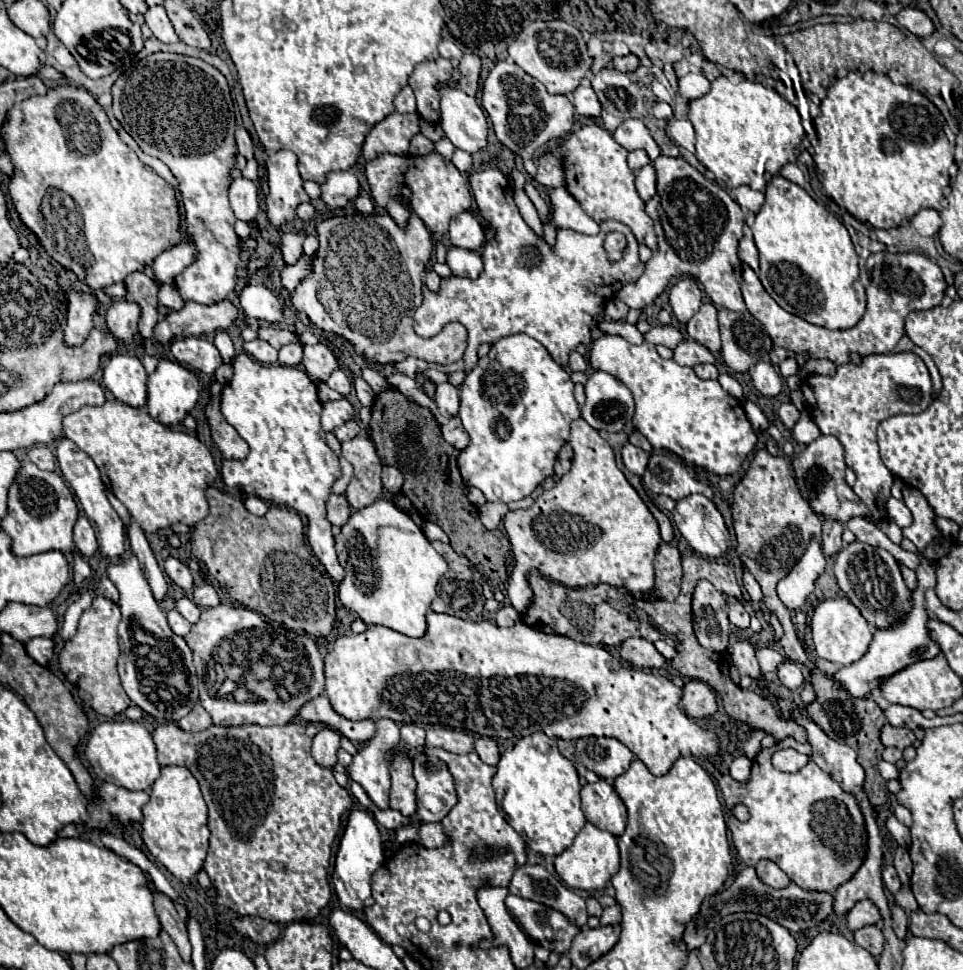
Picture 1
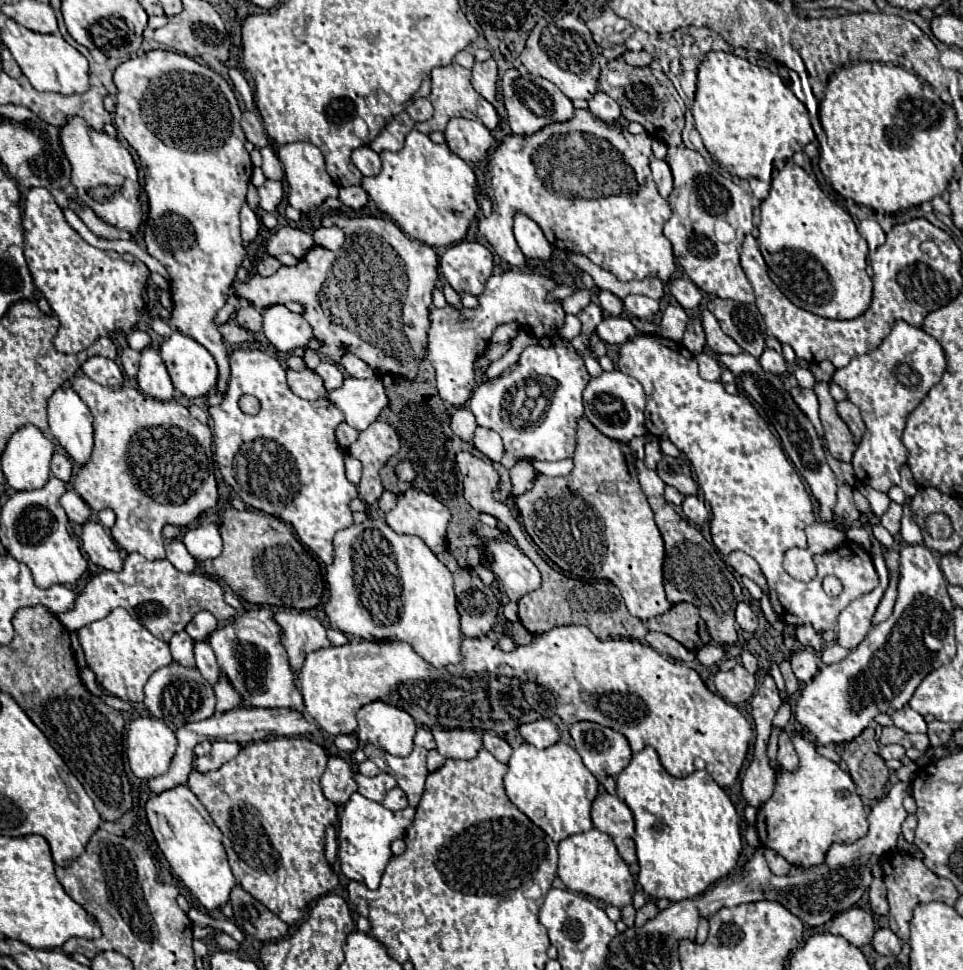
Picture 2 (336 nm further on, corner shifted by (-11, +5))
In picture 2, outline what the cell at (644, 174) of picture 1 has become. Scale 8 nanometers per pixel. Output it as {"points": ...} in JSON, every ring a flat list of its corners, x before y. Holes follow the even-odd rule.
{"points":[[653,158,651,160,651,172,653,172,653,180,659,188,659,194,663,198,669,198,669,194,673,192,673,176,671,176,671,168,665,160]]}

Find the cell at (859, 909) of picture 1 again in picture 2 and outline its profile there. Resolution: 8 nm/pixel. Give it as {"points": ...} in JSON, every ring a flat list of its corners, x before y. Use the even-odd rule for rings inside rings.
{"points":[[849,908,849,910,841,912,839,916,835,916,831,920,829,932,831,934,837,934,837,936,843,936,853,946,861,948,863,944,871,942,873,934,875,934,873,914,871,912,865,912,861,908]]}

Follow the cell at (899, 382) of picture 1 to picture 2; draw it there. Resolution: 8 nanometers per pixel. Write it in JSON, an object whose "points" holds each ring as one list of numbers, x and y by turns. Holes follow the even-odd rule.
{"points":[[897,320,895,326,891,328,891,334,881,342,881,346,877,350,871,350,869,354,863,354,863,356,855,356,845,368,839,368,833,374,835,384,839,384,847,392,847,398,855,406,859,406,861,416,867,424,865,436,859,442,859,446,853,454,853,460,851,460,855,476,861,484,871,486,879,492,889,492,891,486,897,486,901,482,899,470,909,458,909,450,901,442,901,434,905,430,907,416,911,410,915,410,921,404,921,400,927,396,931,386,935,386,941,380,943,372,945,372,945,352,941,348,941,344,933,336,929,336,925,330,915,328,903,320]]}

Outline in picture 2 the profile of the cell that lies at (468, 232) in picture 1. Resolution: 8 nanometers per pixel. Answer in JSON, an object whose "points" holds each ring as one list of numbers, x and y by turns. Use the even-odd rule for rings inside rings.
{"points":[[575,110,571,120,547,124,545,128,529,136,507,134,497,146,497,150,491,154,489,162,485,164,485,182,511,182,511,190,495,188,489,192,493,212,489,218,483,218,479,222,479,232,487,238,487,242,507,264,523,270,525,256,519,250,513,236,513,218,515,214,521,212,539,224,539,228,555,248,587,256,595,266,611,272,621,282,643,280,647,276,655,276,661,282,667,282,675,272,675,256,671,250,671,242,663,236,663,226,671,218,671,206,657,192,657,186,649,170,649,156,651,156,651,136,647,132,637,136,629,134,621,126,601,122,599,118,591,116,589,110],[587,132,593,134,589,164,579,164,577,152,573,150,573,140,569,138]]}

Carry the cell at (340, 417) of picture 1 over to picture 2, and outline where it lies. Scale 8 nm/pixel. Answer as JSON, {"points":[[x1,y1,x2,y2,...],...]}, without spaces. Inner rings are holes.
{"points":[[349,376,341,388,329,392,329,400,343,412,345,422,355,430,365,430,373,424,389,404,379,376,365,380]]}

